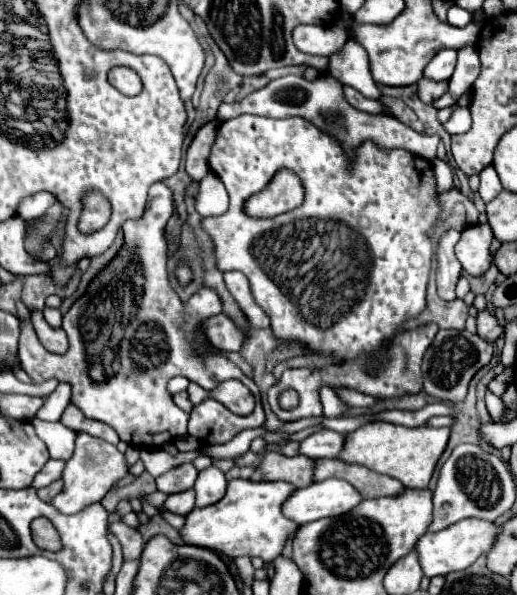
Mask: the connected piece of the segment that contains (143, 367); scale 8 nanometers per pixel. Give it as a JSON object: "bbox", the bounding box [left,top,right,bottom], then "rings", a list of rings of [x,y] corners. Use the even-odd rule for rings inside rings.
{"bbox":[17,183,265,447],"rings":[[[155,183],[149,189],[149,205],[143,213],[143,217],[139,219],[129,219],[123,225],[123,247],[117,251],[117,255],[111,259],[111,263],[107,267],[103,267],[95,279],[91,279],[87,291],[71,305],[71,309],[63,315],[63,327],[65,333],[69,337],[69,351],[65,355],[55,355],[51,351],[47,351],[35,329],[31,323],[31,313],[29,309],[19,303],[17,305],[17,317],[21,321],[21,335],[19,335],[19,359],[21,359],[21,367],[23,371],[29,373],[29,377],[35,383],[47,381],[51,377],[57,377],[59,381],[67,381],[73,387],[73,397],[71,401],[91,419],[103,421],[107,425],[111,425],[121,441],[129,443],[129,445],[137,445],[137,447],[161,447],[163,443],[167,443],[169,439],[177,439],[183,437],[187,433],[187,419],[189,419],[189,435],[197,437],[201,443],[207,445],[215,445],[215,443],[227,443],[231,441],[237,433],[241,433],[243,429],[253,429],[253,427],[261,427],[265,421],[265,413],[261,407],[261,399],[259,399],[259,389],[257,385],[235,365],[231,363],[227,357],[215,353],[211,347],[205,347],[207,353],[205,357],[193,357],[187,343],[185,343],[185,335],[183,333],[195,333],[195,337],[205,343],[205,337],[201,333],[201,329],[197,327],[197,323],[203,317],[211,317],[223,311],[223,301],[217,295],[215,289],[203,285],[199,287],[199,291],[191,295],[191,299],[187,303],[179,301],[179,295],[173,291],[171,283],[169,283],[169,273],[167,273],[167,241],[165,241],[165,227],[167,221],[173,215],[173,193],[167,185],[163,183]],[[79,319],[89,319],[87,325],[89,327],[81,327],[79,329]],[[173,377],[187,377],[189,381],[197,383],[206,391],[212,391],[219,383],[227,381],[227,379],[239,379],[245,387],[251,389],[251,393],[255,395],[255,409],[251,415],[235,415],[231,413],[225,405],[221,405],[215,399],[205,399],[203,403],[195,405],[193,411],[189,415],[185,415],[169,397],[167,393],[167,381]]]}

